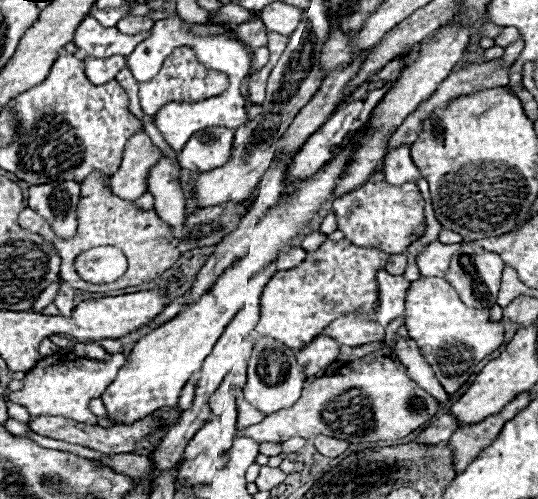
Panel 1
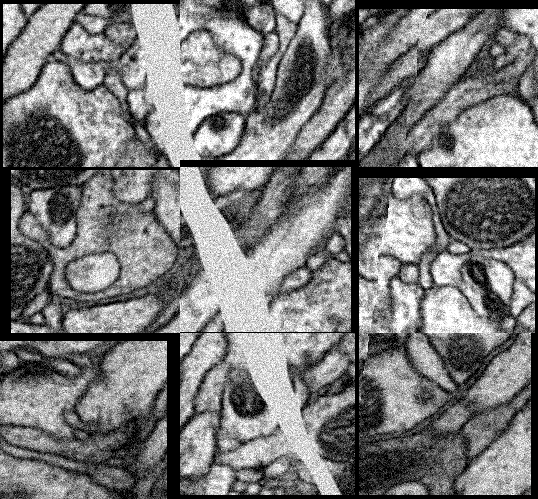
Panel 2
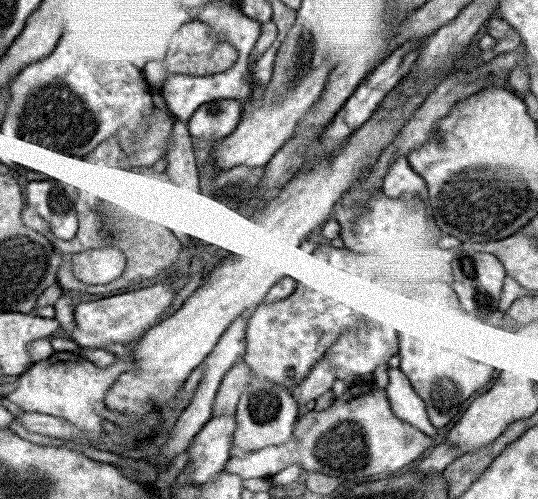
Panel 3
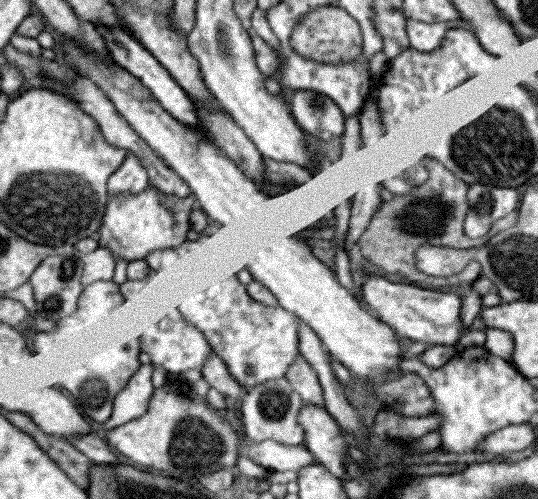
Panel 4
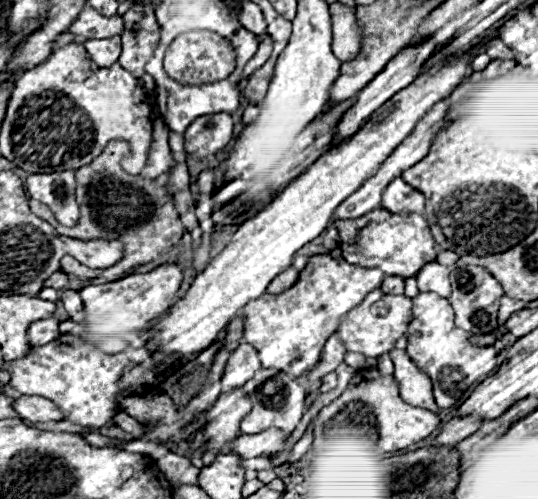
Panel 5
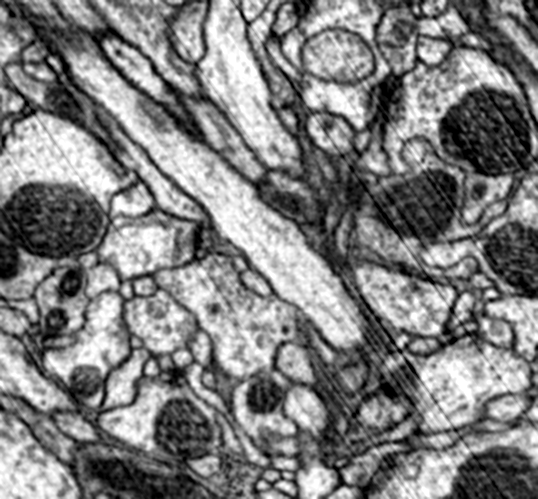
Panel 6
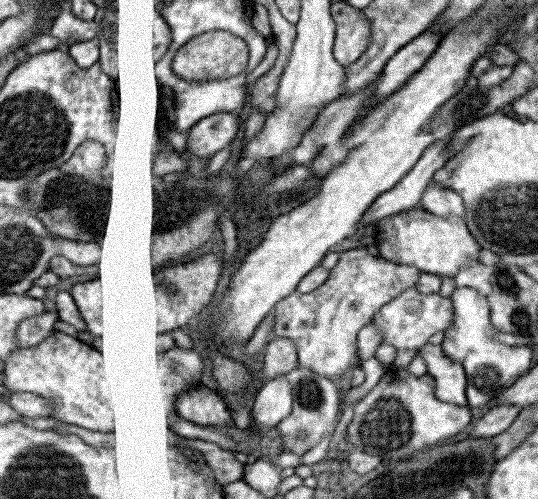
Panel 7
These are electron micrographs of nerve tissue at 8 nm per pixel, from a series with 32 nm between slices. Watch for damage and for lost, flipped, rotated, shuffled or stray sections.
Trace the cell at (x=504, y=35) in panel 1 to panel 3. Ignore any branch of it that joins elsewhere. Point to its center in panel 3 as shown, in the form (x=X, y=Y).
(x=512, y=42)

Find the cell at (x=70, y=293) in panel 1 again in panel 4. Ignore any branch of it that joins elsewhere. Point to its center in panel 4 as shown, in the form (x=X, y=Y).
(x=470, y=303)

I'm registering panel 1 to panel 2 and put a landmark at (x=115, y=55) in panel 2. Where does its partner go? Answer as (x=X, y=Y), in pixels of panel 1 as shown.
(x=128, y=48)

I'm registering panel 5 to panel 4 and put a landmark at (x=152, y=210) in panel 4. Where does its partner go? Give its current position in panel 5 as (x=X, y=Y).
(x=376, y=227)

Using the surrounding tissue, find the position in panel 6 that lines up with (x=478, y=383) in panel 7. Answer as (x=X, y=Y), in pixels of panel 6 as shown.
(x=92, y=386)

